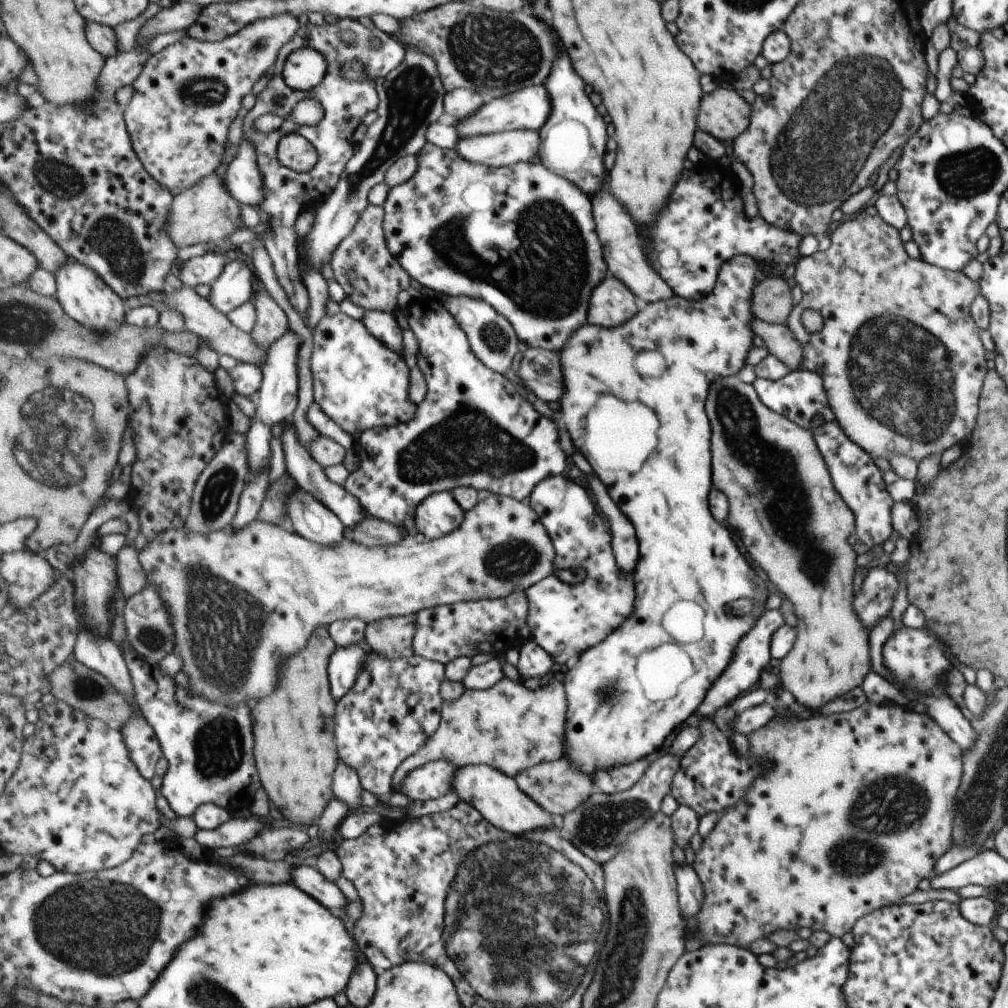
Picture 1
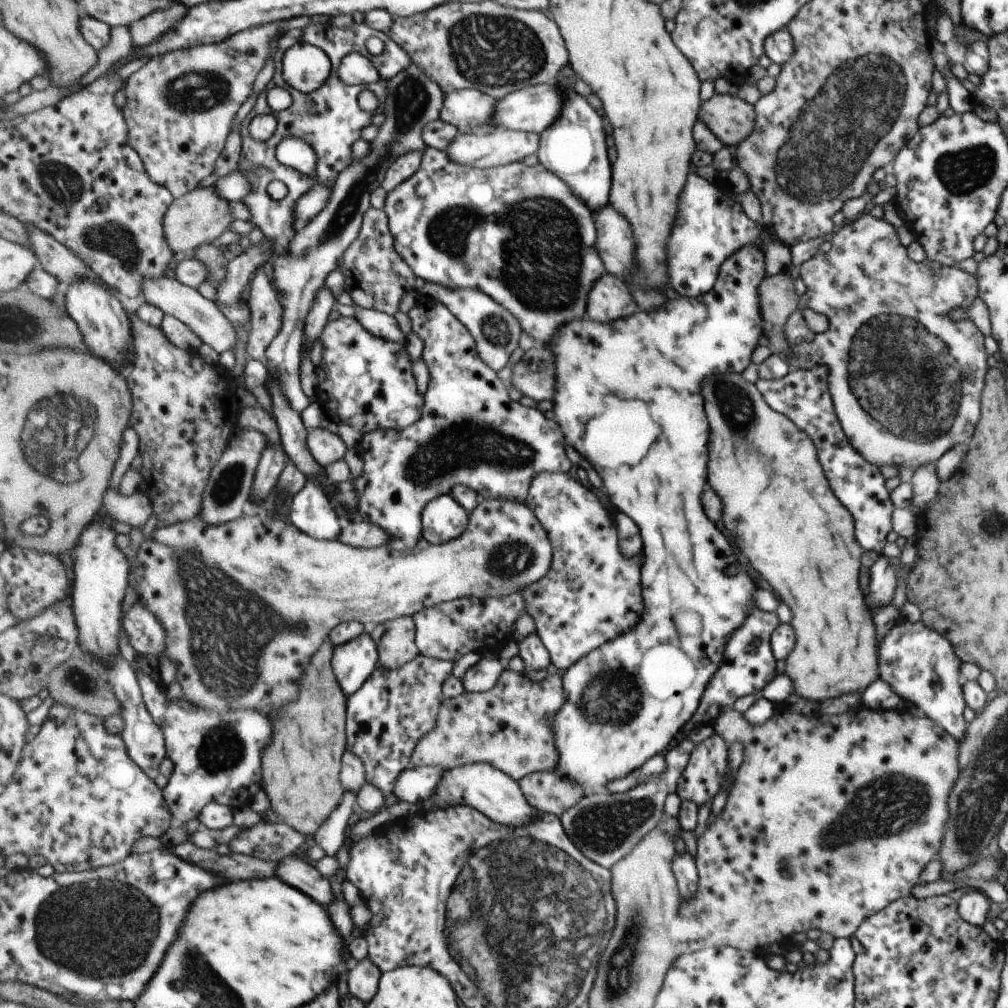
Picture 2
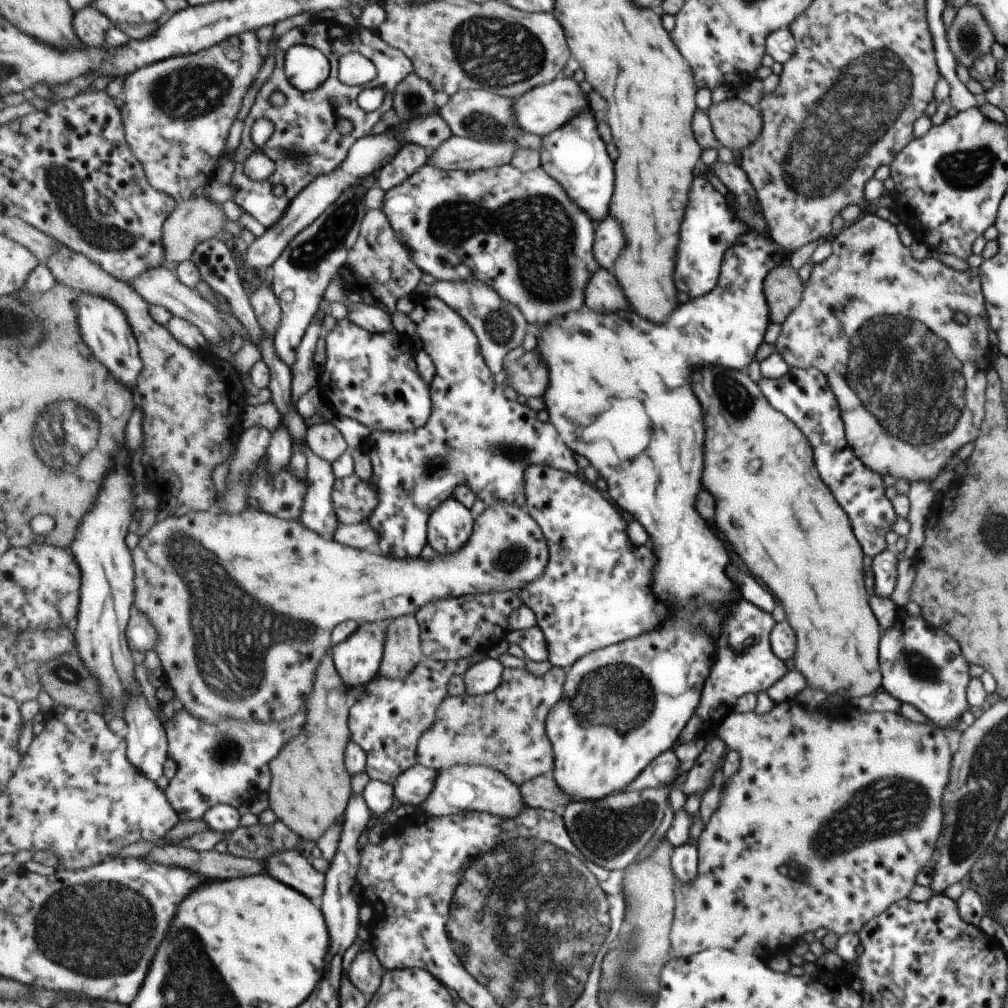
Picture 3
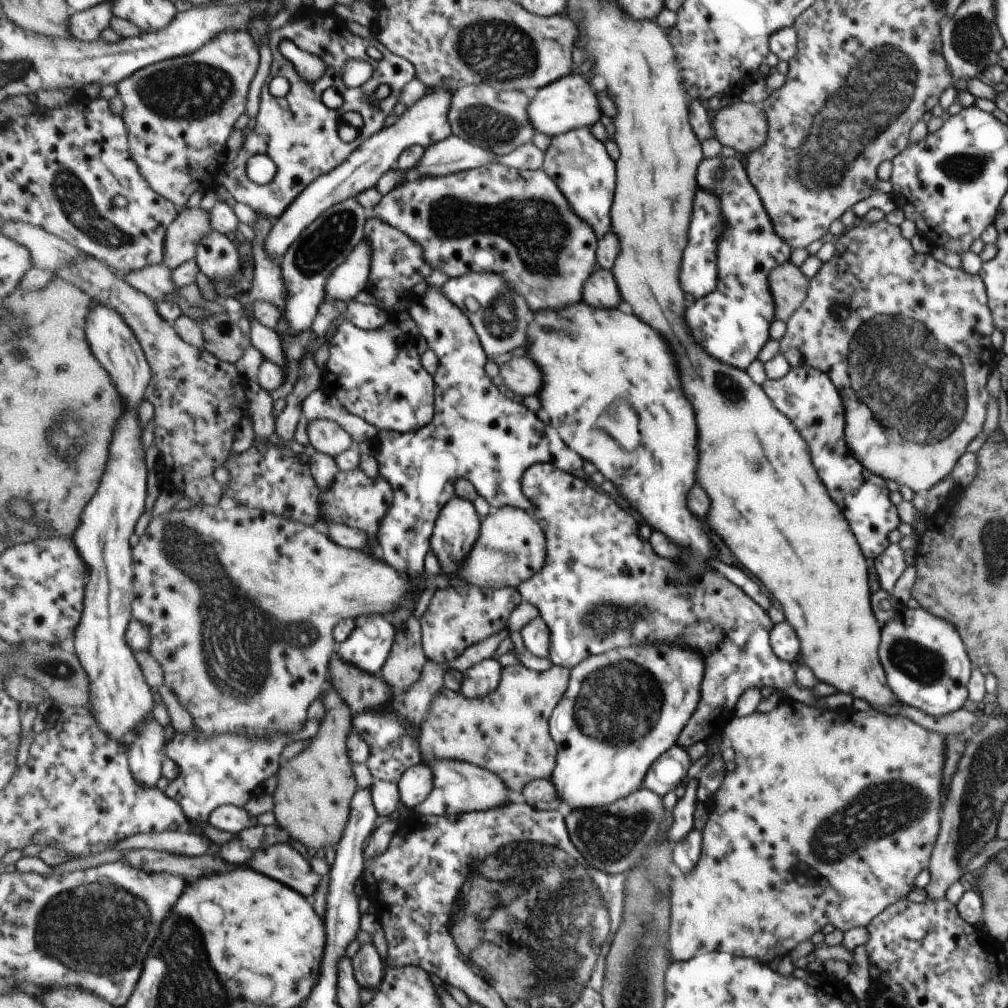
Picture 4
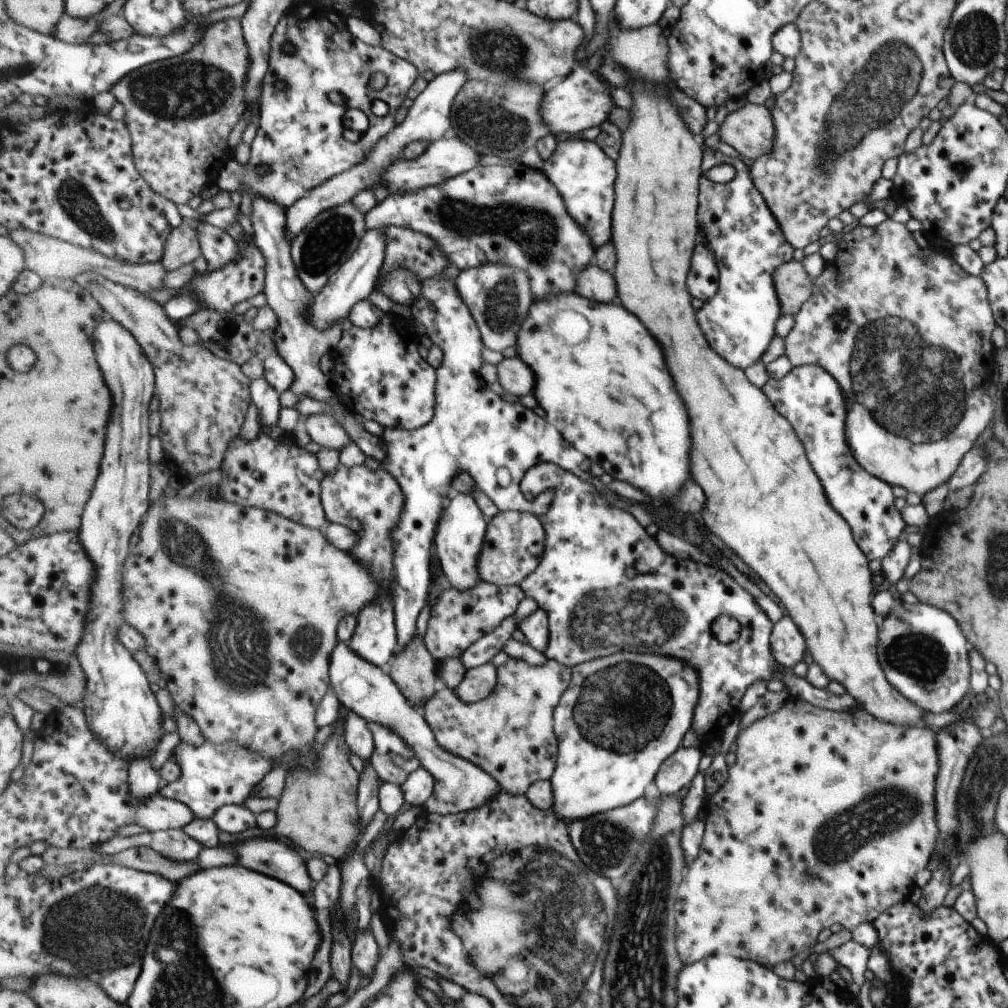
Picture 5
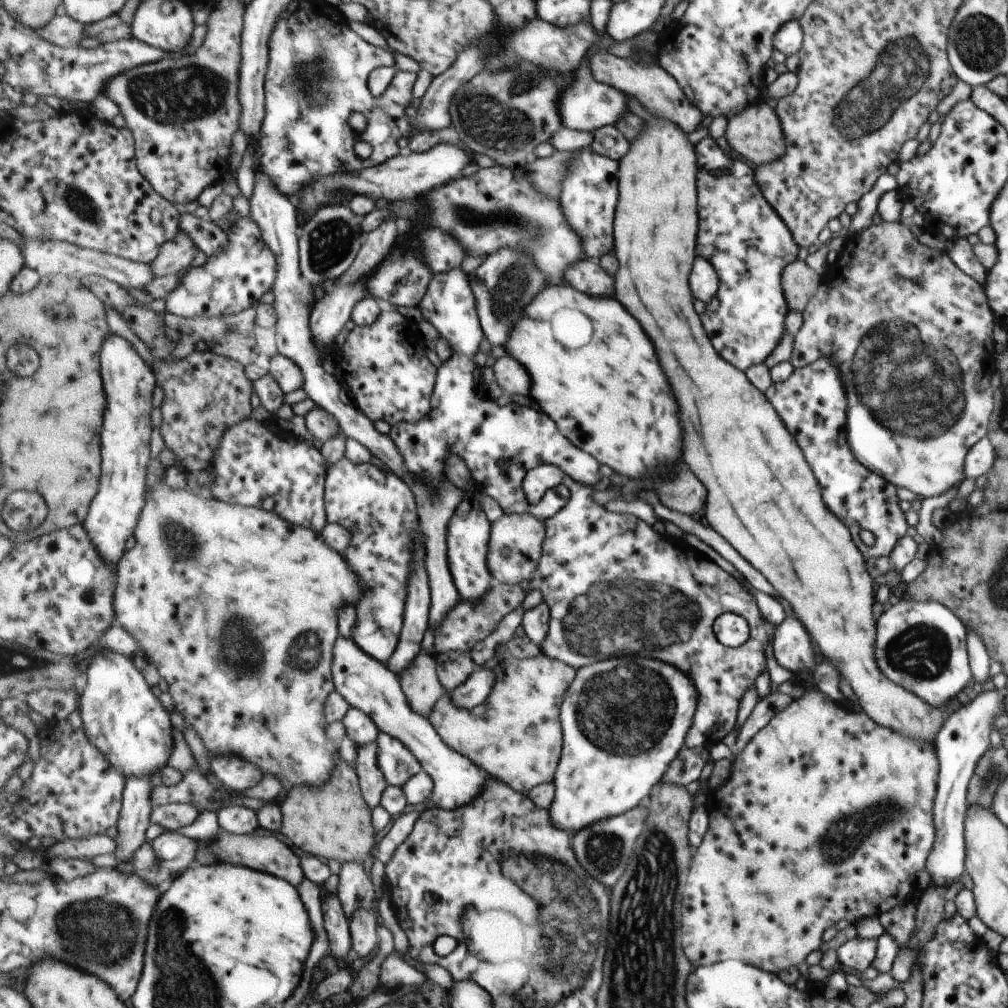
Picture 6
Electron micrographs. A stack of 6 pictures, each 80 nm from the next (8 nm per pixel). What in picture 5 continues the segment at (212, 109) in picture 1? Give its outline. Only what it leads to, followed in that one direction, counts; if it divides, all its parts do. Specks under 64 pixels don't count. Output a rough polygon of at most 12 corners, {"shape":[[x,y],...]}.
{"shape":[[242,19],[111,88],[136,165],[187,204],[247,114]]}

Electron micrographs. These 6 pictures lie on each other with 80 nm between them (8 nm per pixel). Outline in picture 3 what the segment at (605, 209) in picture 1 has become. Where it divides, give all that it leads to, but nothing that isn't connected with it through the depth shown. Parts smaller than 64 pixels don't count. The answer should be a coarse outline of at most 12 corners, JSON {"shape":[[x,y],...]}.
{"shape":[[613,216],[597,228],[596,259],[613,270],[627,240]]}

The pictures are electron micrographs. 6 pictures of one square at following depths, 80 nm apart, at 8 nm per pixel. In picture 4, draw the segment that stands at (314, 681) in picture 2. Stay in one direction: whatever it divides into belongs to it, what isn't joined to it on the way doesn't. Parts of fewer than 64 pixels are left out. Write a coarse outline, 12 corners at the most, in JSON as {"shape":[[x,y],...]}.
{"shape":[[333,684],[327,715],[281,765],[275,820],[306,847],[335,847],[359,790],[355,714]]}

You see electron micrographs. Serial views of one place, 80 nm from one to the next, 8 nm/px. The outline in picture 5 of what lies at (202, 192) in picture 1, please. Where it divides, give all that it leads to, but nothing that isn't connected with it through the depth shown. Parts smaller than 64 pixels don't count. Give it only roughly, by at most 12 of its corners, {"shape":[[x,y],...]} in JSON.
{"shape":[[198,224],[172,230],[160,263],[168,271],[202,254]]}

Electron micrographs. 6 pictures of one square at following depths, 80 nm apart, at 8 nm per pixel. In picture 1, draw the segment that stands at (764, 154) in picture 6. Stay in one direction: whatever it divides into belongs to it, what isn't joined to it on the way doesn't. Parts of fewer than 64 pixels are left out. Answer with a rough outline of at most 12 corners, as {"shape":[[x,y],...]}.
{"shape":[[715,88],[700,104],[698,127],[727,145],[745,134],[751,106]]}

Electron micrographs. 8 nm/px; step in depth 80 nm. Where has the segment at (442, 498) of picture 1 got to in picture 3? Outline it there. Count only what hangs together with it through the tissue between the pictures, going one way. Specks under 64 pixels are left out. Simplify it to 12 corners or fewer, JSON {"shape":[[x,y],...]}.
{"shape":[[453,496],[433,511],[428,544],[452,555],[472,540],[476,519]]}

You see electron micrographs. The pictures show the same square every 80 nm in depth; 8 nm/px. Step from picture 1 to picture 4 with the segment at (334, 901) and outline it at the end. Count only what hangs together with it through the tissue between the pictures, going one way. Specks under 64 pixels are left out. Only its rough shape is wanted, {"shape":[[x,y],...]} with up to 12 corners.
{"shape":[[289,843],[257,849],[247,866],[311,898],[321,877]]}

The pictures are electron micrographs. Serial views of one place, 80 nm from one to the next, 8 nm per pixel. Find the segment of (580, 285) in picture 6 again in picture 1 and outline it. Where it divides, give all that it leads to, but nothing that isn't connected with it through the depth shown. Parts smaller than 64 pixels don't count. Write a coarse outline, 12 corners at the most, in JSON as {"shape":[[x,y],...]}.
{"shape":[[609,275],[588,320],[613,328],[635,317],[635,293]]}

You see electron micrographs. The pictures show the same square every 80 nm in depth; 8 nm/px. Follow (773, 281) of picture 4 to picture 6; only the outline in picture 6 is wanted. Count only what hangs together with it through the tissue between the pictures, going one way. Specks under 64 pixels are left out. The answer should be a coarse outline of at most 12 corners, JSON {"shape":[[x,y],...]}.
{"shape":[[795,259],[781,271],[790,311],[802,312],[815,296],[819,276]]}

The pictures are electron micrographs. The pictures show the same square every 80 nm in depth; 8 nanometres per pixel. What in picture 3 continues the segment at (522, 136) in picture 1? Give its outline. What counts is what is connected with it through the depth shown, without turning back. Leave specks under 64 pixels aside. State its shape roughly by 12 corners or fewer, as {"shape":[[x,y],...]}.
{"shape":[[525,132],[511,142],[454,134],[430,151],[428,163],[446,171],[509,164],[519,148],[539,151],[544,138]]}

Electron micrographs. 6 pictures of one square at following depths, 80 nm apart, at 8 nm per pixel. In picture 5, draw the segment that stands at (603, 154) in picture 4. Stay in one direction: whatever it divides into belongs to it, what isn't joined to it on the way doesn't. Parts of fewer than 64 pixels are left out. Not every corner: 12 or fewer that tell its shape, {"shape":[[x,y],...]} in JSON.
{"shape":[[559,142],[541,169],[595,248],[611,242],[617,164]]}

